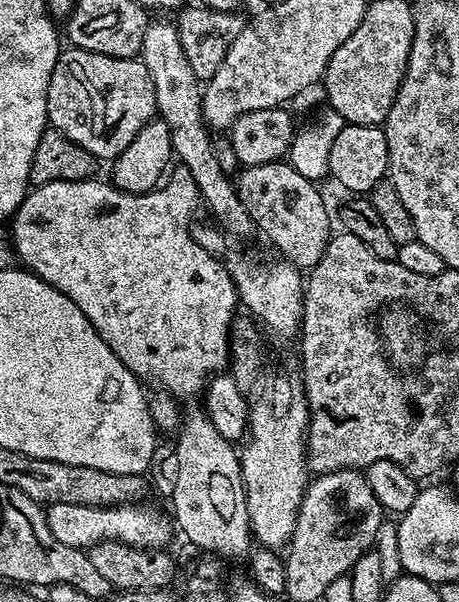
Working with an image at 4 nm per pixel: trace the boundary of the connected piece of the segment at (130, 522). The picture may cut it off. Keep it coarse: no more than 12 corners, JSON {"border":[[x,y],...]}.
{"border":[[52,503],[56,541],[165,548],[171,520],[147,505]]}

